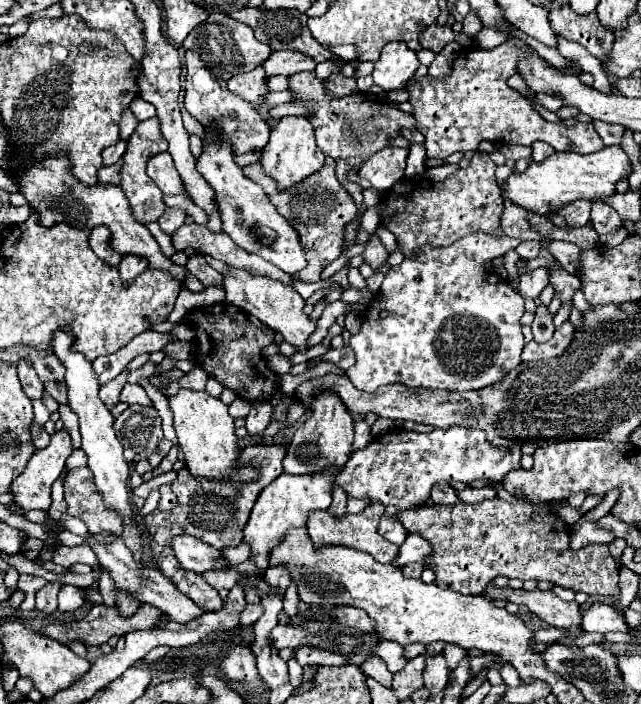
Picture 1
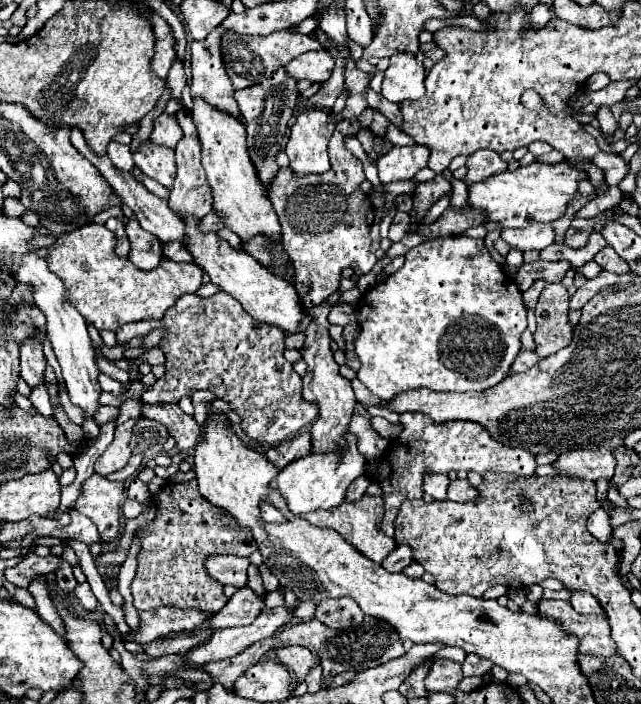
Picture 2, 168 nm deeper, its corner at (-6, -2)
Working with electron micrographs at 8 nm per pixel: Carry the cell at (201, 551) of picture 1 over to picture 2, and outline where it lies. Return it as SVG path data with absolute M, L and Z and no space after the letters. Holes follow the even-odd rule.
M210 556L206 560L206 570L220 584L232 584L236 588L246 586L246 568L250 566L248 558L240 556Z

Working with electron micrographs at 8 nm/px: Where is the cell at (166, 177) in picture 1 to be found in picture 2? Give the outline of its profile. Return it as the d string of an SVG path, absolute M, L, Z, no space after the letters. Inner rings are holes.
M146 140L134 152L134 162L146 176L158 180L166 188L172 188L174 174L176 174L176 162L174 162L172 148L158 146L158 144L152 144L150 140Z

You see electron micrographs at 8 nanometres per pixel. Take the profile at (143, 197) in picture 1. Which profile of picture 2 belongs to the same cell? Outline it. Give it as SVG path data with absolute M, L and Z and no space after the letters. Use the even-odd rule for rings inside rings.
M162 112L154 120L154 132L150 136L150 142L174 148L178 144L178 138L182 138L182 128L178 126L176 116L172 116L168 112Z

